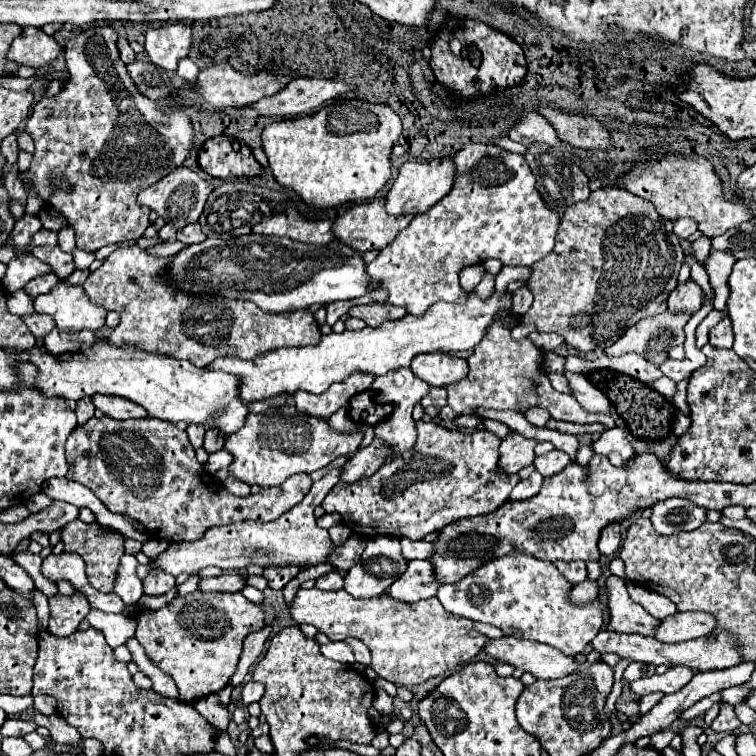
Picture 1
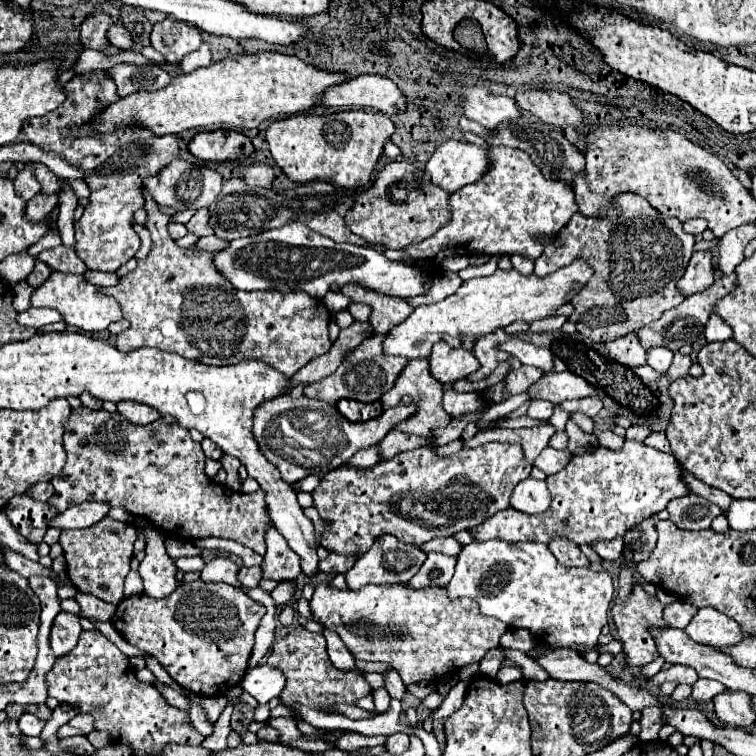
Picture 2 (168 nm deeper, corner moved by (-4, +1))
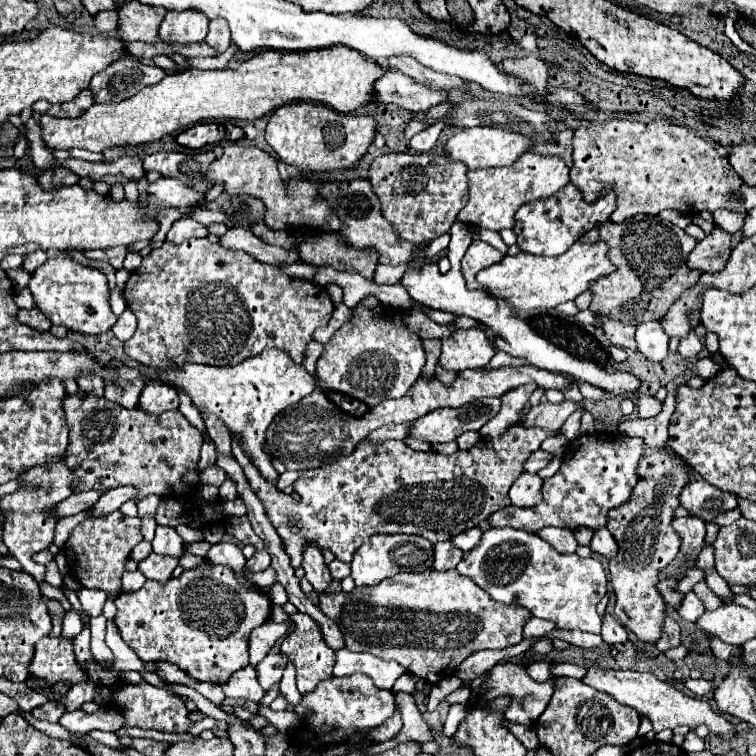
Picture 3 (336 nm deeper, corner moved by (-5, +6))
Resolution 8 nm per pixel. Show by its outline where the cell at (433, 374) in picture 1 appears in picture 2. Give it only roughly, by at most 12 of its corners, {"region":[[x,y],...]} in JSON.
{"region":[[437,342],[429,356],[441,384],[479,370],[473,350]]}

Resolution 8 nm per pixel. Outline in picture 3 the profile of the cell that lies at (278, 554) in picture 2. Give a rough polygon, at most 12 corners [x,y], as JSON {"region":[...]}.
{"region":[[546,437],[452,455],[362,441],[302,471],[300,501],[232,453],[298,569],[376,533],[438,543],[510,505]]}

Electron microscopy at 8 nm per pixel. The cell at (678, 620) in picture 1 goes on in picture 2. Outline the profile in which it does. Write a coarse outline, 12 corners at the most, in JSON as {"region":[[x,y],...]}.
{"region":[[701,608],[685,632],[713,648],[737,646],[741,626],[711,608]]}

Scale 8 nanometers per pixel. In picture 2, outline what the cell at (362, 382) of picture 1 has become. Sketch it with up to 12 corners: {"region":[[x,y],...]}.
{"region":[[385,334],[365,338],[305,396],[377,402],[407,358],[385,356]]}

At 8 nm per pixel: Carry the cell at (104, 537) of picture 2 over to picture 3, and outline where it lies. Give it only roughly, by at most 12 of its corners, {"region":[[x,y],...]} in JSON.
{"region":[[138,517],[84,519],[66,541],[74,579],[116,597]]}

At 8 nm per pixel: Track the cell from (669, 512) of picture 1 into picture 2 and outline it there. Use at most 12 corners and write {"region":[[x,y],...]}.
{"region":[[695,494],[671,500],[671,522],[685,530],[709,528],[723,514]]}

